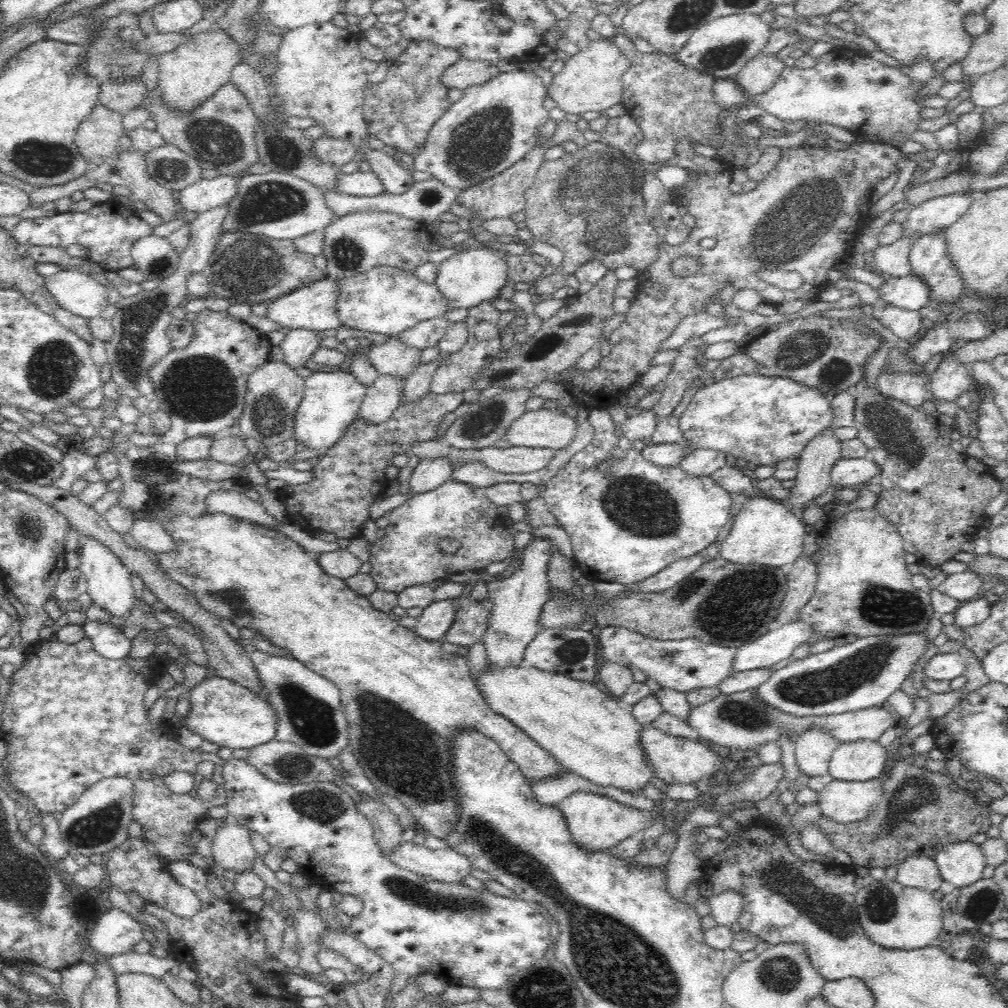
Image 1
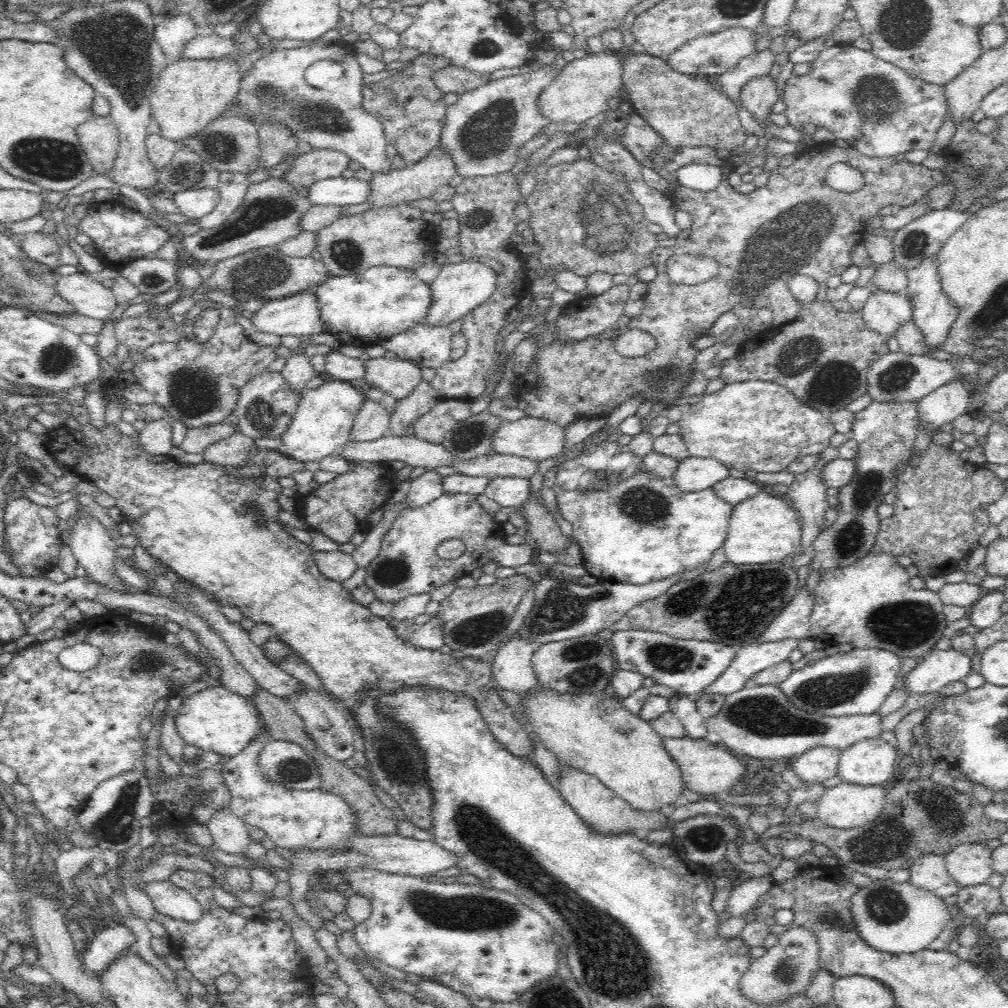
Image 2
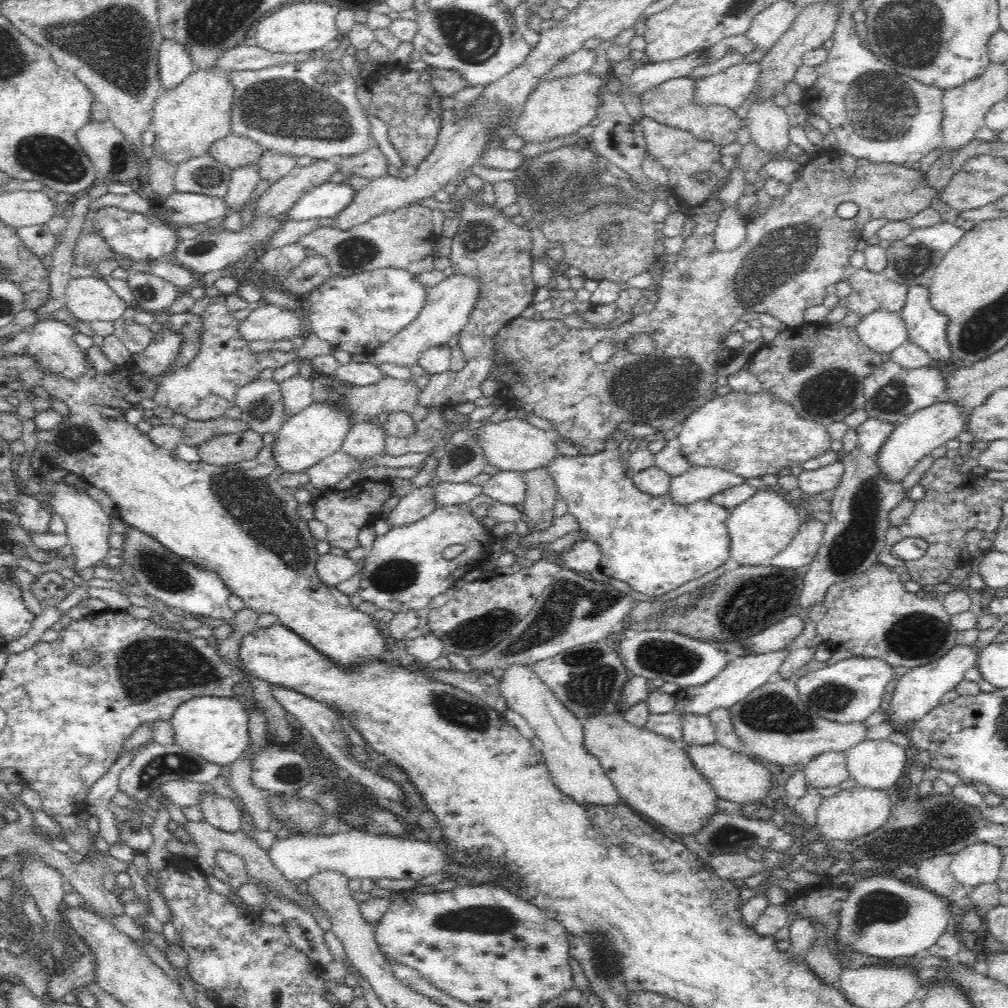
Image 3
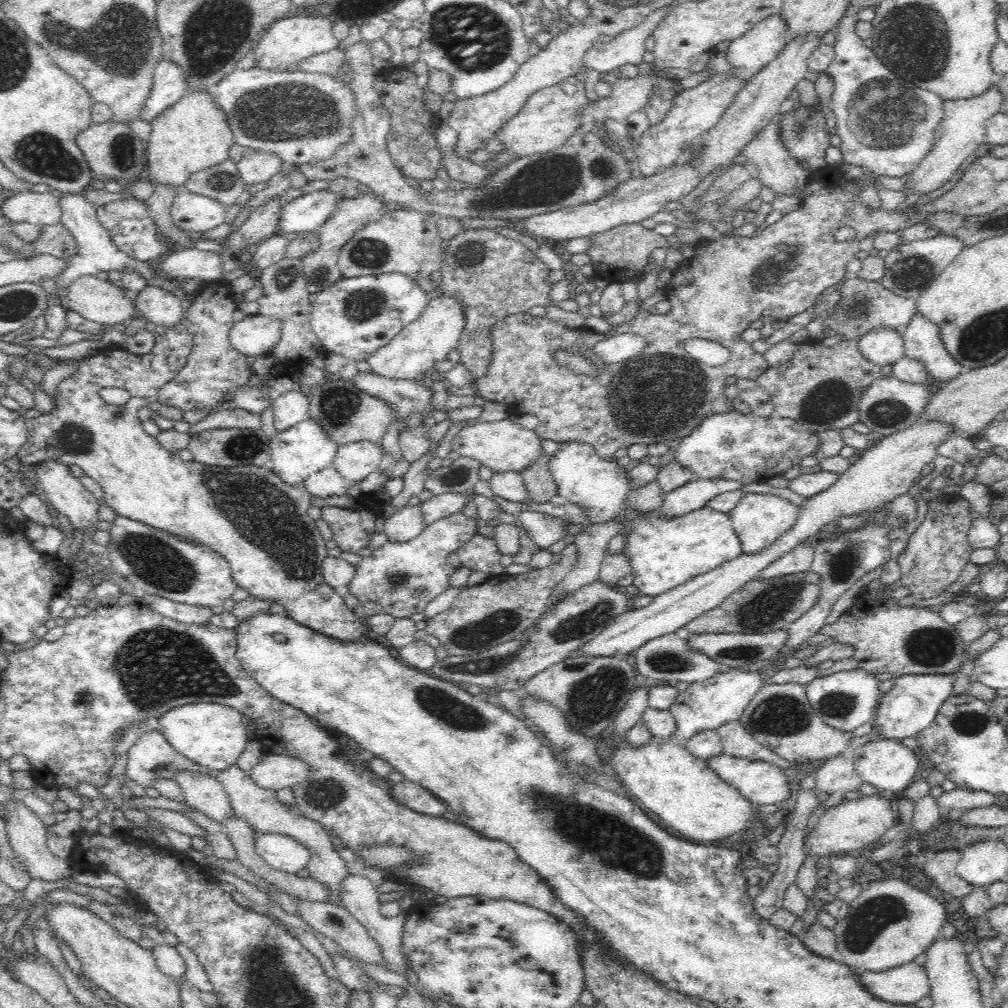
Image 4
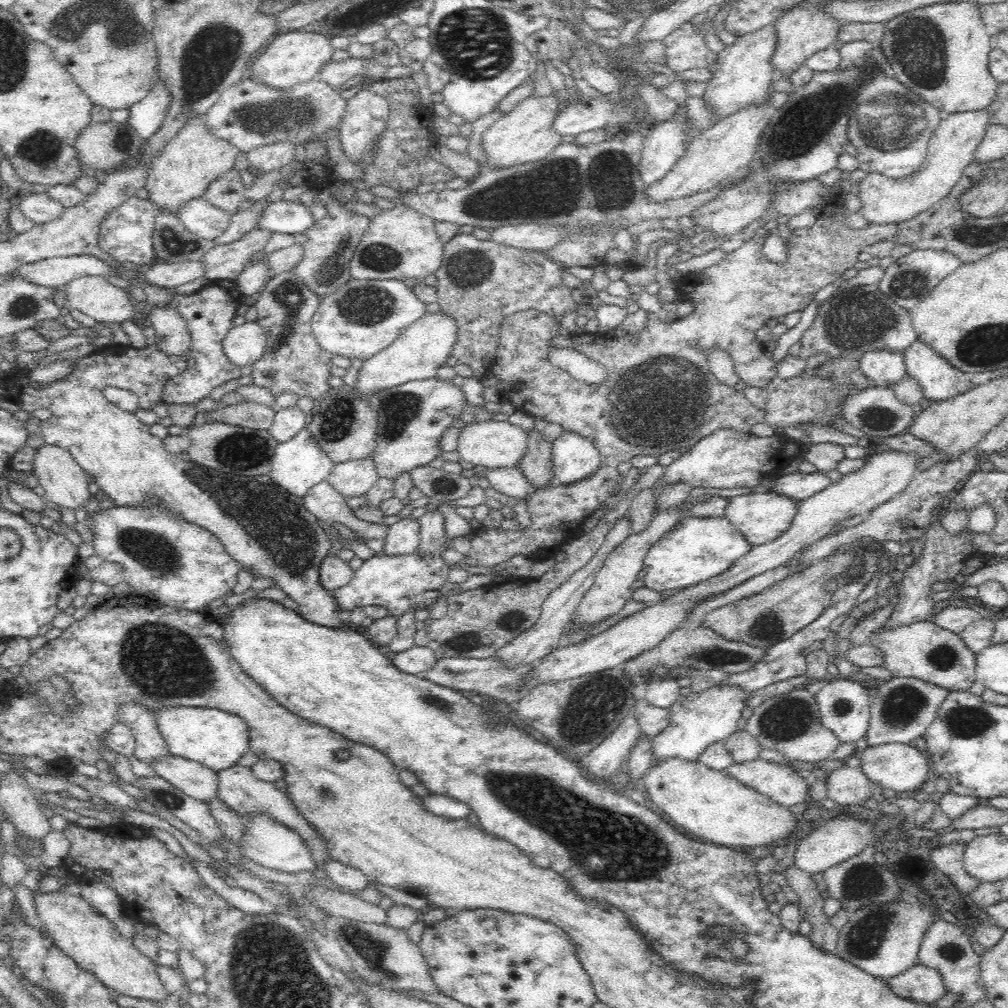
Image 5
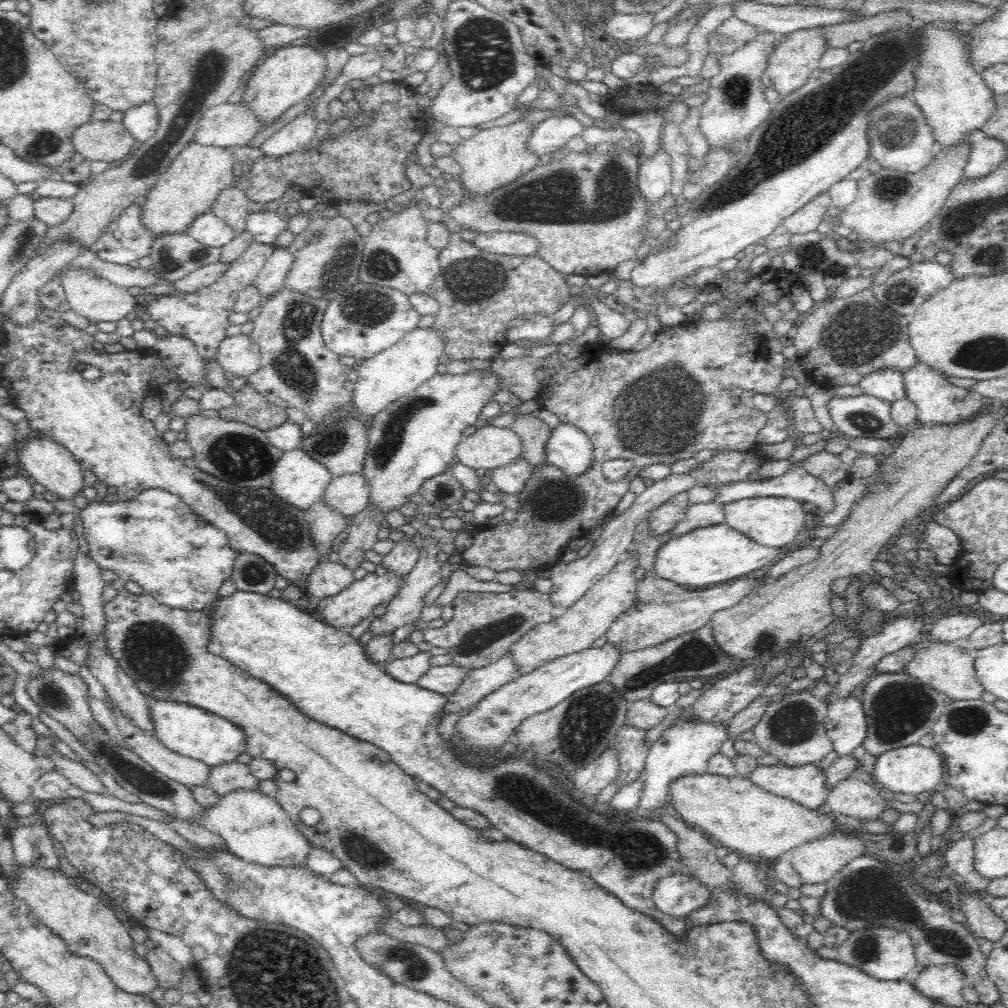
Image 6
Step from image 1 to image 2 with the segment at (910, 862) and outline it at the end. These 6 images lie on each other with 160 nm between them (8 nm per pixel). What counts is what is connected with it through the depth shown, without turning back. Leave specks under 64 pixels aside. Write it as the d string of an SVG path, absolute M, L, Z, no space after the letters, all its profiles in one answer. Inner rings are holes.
M945 855L917 858L910 869L910 884L929 890L941 899L958 894L961 889L946 868Z

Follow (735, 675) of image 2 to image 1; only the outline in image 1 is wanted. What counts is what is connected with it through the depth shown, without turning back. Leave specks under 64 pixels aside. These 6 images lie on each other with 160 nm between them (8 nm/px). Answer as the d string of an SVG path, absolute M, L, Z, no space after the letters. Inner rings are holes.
M804 621L774 626L760 638L737 649L730 676L756 669L770 669L777 662L792 656L792 652L808 642L812 627Z

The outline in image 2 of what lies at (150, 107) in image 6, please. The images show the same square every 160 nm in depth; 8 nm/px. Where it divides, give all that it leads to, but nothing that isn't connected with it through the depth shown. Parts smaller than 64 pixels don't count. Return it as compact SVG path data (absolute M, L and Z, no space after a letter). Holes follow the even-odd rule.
M188 16L158 20L155 38L170 64L186 60L184 48L198 35L197 28Z

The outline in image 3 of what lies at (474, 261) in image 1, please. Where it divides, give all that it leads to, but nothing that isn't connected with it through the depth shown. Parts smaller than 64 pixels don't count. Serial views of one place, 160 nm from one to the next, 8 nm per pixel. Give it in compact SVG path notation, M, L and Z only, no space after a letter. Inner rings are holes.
M454 275L428 289L424 308L416 320L413 320L386 344L369 354L368 363L377 367L381 364L394 364L394 366L412 370L413 366L419 364L420 358L428 349L442 348L451 338L462 332L478 298L478 290L480 290L480 285L476 279Z

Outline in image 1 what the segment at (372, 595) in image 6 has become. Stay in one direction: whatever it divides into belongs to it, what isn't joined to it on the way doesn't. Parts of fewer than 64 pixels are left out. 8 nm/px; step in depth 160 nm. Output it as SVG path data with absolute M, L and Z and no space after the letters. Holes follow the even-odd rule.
M454 480L436 488L428 494L416 494L408 499L402 506L388 513L390 524L386 526L386 535L378 539L371 546L369 562L371 564L370 576L374 579L375 586L382 592L400 594L408 587L429 585L435 580L444 579L449 575L486 568L493 562L502 562L512 557L514 547L514 534L508 532L504 518L498 508L486 497L484 489L476 489ZM441 539L456 539L462 543L455 555L446 555L438 550L437 543Z

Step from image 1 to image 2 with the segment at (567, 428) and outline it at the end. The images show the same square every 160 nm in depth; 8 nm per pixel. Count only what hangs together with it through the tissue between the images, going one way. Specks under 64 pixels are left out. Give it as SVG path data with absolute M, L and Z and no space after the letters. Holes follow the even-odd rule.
M523 417L504 421L492 436L492 448L501 456L528 458L539 464L556 459L564 450L565 430L548 419Z

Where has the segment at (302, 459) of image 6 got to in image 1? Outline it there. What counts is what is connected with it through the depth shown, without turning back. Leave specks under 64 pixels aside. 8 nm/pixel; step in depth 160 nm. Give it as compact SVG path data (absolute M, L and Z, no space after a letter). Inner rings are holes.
M317 372L305 380L303 399L294 416L292 439L308 450L327 452L358 417L367 388L348 372Z

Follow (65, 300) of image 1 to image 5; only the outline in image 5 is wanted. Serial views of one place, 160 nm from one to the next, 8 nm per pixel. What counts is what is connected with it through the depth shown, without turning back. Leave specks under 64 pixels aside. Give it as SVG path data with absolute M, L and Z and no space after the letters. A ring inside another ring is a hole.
M100 276L73 279L64 286L67 304L94 318L96 322L118 327L120 322L136 316L136 303L130 293Z

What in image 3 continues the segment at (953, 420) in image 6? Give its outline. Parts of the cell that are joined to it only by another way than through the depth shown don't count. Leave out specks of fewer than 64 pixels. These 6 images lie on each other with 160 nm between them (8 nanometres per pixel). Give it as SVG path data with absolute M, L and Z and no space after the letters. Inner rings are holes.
M928 287L907 289L906 304L901 312L907 340L924 350L934 362L954 363L947 341L946 316L932 308L928 301Z

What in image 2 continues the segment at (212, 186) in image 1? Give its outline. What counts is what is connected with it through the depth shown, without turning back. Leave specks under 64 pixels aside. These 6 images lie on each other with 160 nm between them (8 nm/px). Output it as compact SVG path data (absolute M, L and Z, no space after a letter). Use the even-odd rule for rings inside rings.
M208 188L183 190L173 194L172 200L180 214L190 218L191 222L196 222L216 208L219 201L219 190Z

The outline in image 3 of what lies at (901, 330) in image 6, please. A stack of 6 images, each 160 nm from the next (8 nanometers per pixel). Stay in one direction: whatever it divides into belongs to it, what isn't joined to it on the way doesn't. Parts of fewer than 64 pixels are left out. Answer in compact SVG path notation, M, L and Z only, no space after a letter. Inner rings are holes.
M862 267L853 270L845 280L852 287L847 296L846 314L857 314L860 320L878 309L900 315L906 304L908 288L886 279L883 273L872 273Z

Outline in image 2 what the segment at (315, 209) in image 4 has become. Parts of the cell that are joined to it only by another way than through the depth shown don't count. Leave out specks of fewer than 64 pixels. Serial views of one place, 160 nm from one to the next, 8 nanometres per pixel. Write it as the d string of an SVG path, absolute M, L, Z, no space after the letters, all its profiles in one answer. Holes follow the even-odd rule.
M340 175L336 178L315 182L306 192L310 207L321 206L352 206L362 204L368 196L370 185L355 177L345 178Z

